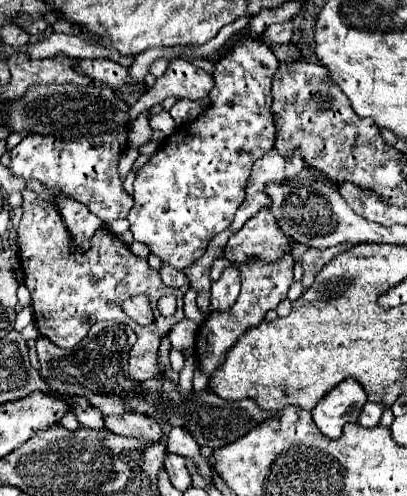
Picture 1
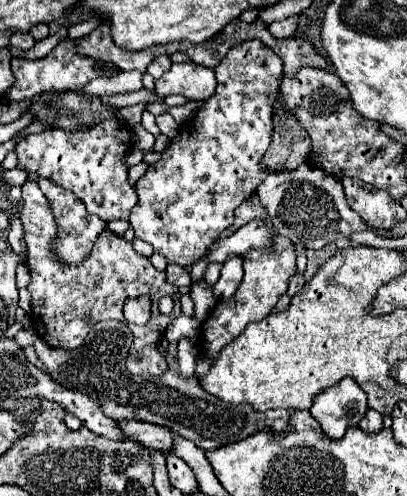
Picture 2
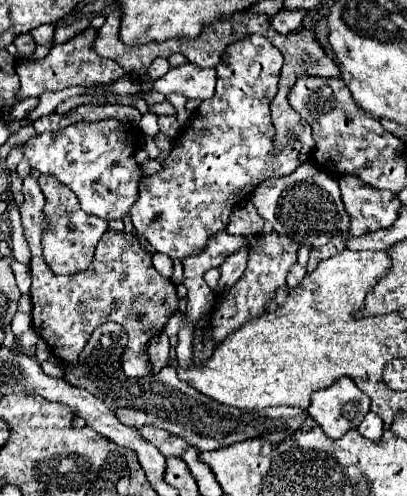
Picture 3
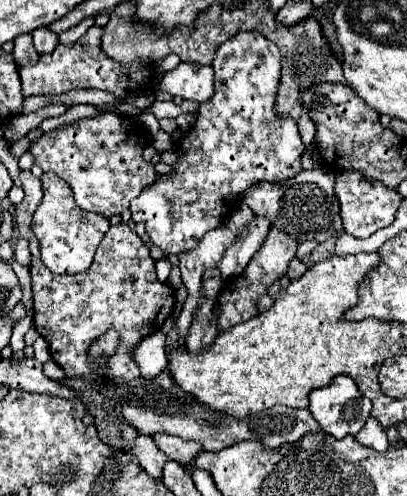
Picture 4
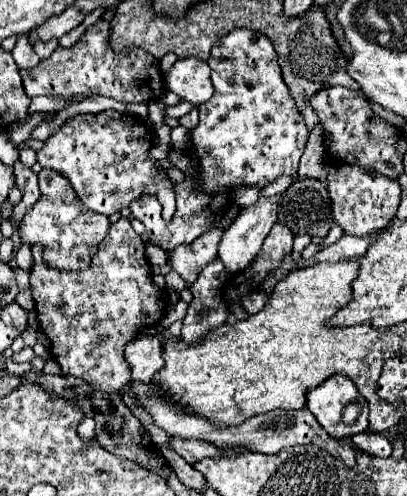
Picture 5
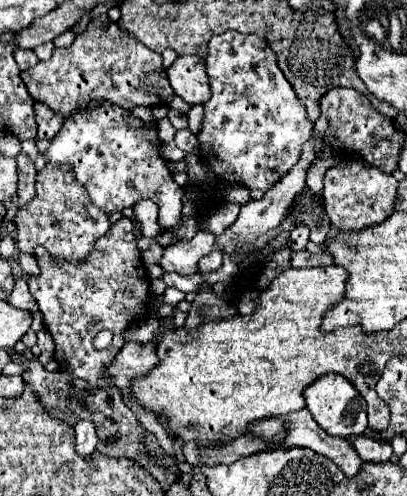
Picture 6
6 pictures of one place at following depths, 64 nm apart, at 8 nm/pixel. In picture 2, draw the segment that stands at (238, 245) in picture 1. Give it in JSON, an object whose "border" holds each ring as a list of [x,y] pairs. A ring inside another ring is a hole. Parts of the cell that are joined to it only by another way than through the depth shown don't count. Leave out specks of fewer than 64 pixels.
{"border":[[[252,220],[244,228],[236,230],[232,236],[218,240],[206,260],[208,262],[226,262],[230,256],[244,256],[252,248],[272,248],[272,232],[260,220]]]}

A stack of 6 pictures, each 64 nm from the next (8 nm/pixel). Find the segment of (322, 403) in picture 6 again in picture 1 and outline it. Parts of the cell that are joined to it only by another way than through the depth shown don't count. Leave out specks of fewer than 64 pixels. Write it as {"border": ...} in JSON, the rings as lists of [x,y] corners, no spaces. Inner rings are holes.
{"border":[[[346,378],[336,388],[326,392],[314,406],[312,416],[324,436],[336,440],[348,422],[358,422],[366,404],[366,392],[358,380]]]}

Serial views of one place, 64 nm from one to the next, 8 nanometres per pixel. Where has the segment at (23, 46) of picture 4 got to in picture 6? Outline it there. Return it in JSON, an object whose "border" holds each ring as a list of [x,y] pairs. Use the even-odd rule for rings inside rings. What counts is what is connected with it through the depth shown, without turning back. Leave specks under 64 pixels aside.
{"border":[[[16,50],[14,52],[14,58],[16,58],[16,64],[20,70],[28,70],[32,68],[36,62],[38,62],[38,56],[32,52],[32,50]]]}

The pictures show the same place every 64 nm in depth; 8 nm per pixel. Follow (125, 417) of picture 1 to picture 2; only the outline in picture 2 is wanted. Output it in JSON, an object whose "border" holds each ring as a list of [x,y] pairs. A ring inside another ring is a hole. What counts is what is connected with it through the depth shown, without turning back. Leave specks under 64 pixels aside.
{"border":[[[136,420],[120,422],[120,428],[122,428],[122,432],[124,432],[128,438],[138,440],[138,442],[142,442],[144,446],[154,448],[154,450],[160,450],[160,452],[164,452],[164,454],[174,448],[174,436],[172,436],[172,432],[168,432],[168,428],[160,428],[160,426],[156,426],[156,424],[136,422]]]}

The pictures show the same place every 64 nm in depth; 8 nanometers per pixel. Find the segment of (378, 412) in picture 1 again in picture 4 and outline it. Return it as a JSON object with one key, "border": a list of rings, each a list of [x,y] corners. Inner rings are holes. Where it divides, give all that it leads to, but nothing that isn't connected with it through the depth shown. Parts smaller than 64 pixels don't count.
{"border":[[[370,418],[368,422],[366,422],[366,426],[354,436],[362,446],[368,446],[368,448],[372,448],[372,450],[376,450],[376,452],[386,452],[388,448],[390,448],[390,442],[388,442],[388,436],[386,436],[386,432],[384,432],[384,428],[374,420],[374,418]]]}

